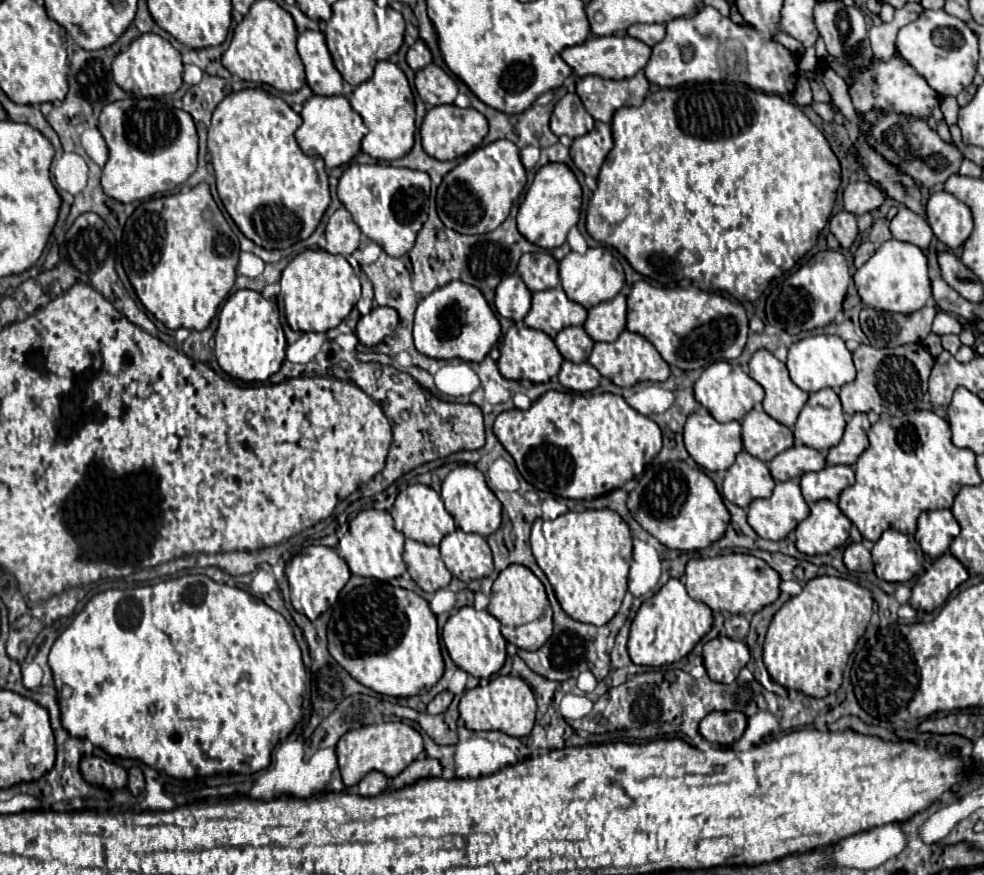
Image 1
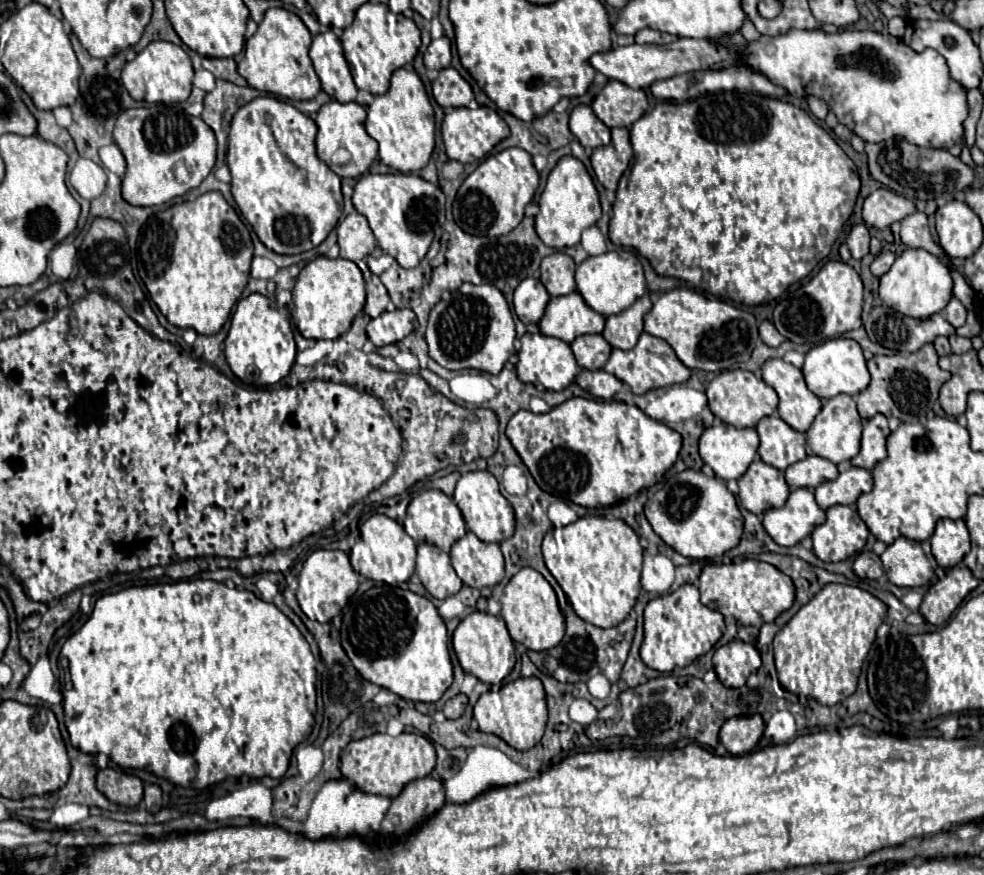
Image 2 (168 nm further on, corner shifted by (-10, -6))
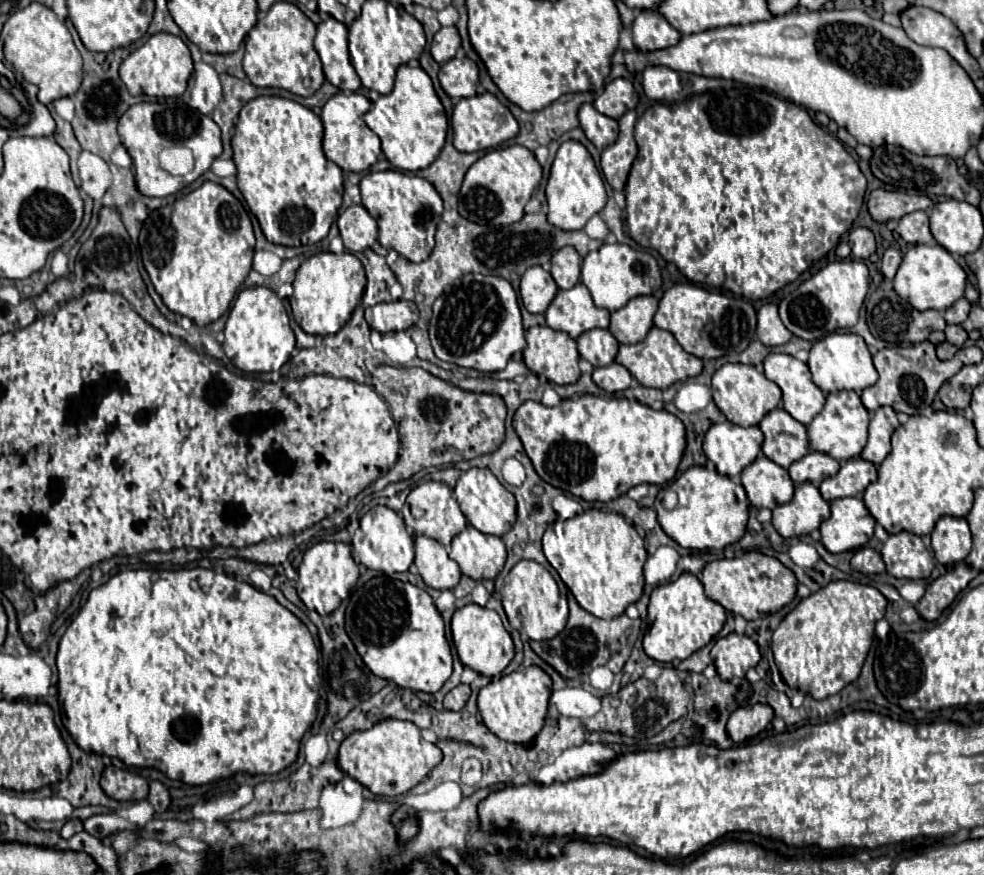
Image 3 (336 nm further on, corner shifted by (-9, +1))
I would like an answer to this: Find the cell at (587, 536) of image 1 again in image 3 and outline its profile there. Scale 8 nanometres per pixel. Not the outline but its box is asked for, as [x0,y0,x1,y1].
[542,509,647,617]

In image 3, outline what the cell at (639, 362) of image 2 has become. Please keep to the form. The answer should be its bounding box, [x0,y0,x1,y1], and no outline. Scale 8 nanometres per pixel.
[615,327,703,389]

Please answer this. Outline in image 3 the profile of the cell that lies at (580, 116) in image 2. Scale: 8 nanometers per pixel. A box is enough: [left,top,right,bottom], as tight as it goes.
[579,103,619,151]

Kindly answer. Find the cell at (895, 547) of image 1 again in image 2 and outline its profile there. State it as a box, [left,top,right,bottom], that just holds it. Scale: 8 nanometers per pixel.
[880,536,934,586]

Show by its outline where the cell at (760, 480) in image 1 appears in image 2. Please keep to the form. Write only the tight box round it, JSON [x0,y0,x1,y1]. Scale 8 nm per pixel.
[738,456,790,516]

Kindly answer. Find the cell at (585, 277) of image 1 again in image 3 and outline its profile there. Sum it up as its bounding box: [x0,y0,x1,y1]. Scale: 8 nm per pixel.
[581,243,663,311]

